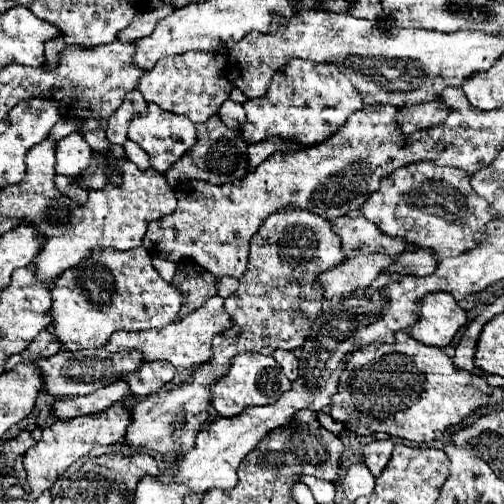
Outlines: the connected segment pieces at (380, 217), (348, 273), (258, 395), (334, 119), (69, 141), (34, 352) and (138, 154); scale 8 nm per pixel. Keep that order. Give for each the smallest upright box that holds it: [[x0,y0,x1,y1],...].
[[361,162,497,258],[319,254,395,298],[213,354,291,418],[241,60,363,146],[55,132,91,178],[5,330,61,370],[123,140,149,170]]

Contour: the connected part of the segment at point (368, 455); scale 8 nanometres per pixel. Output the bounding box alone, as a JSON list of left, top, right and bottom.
[363,440,393,478]

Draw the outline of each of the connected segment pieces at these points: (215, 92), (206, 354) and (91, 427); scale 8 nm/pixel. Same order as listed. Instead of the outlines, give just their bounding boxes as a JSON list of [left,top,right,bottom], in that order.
[[137,52,235,124],[105,296,233,368],[5,403,131,500]]

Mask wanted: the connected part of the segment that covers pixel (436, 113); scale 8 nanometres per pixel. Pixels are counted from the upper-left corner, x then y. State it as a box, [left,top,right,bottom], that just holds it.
[397,100,451,138]

